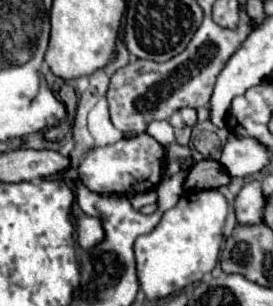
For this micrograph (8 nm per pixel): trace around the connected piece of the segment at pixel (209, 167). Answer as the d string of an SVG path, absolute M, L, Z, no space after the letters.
M196 161L184 179L186 191L204 191L204 189L218 189L222 185L228 185L230 177L220 167L218 161Z

